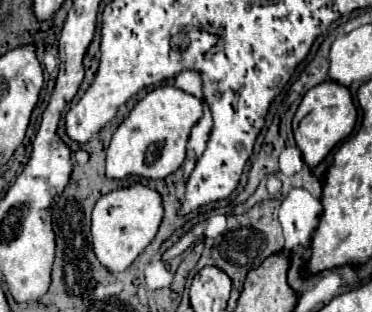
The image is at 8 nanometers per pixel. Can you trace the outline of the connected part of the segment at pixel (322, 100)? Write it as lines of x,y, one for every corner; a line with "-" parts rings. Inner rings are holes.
322,82
314,88
310,88
304,98
302,98
302,104
298,106
298,116
302,116
302,120
296,124
294,128
294,138
296,138
296,144
302,152
302,158
304,162
314,168
322,162
322,158
342,140
346,140
354,126
356,126
356,106
352,102
352,94
346,86
338,84
338,82

